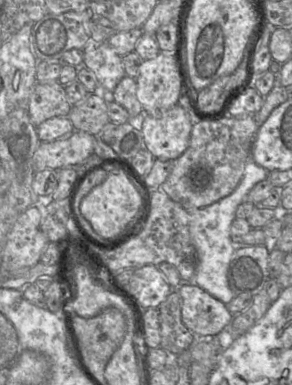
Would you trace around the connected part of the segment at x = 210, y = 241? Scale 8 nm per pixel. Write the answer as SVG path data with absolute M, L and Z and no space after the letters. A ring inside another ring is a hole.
M250 156L240 183L230 195L206 207L188 209L189 232L198 257L198 265L193 282L224 304L228 304L235 297L228 281L228 268L236 249L230 237L231 224L236 218L235 213L238 206L247 201L247 195L250 190L258 182L265 180L269 172L258 165Z

